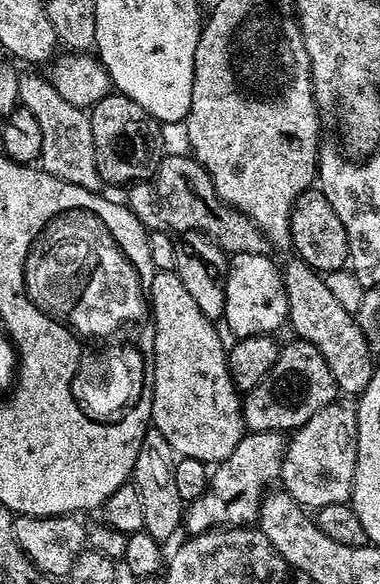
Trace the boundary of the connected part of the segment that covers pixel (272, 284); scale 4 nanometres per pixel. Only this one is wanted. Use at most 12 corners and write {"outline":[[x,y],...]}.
{"outline":[[235,252],[224,323],[268,336],[289,319],[282,269],[264,252]]}

